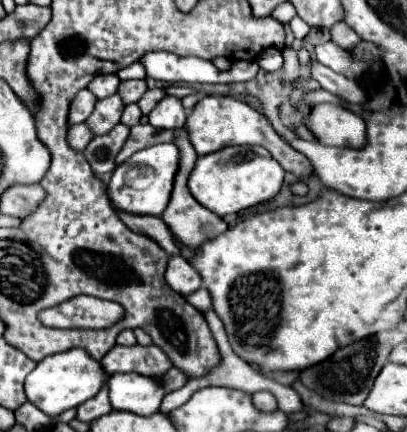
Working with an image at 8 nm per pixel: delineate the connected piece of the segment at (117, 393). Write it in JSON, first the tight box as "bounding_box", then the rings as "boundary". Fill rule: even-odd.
{"bounding_box":[109,368,187,416],"boundary":[[[179,368],[165,372],[161,382],[141,374],[113,374],[109,378],[109,400],[113,410],[127,410],[141,416],[159,412],[159,404],[167,392],[183,388],[187,376]]]}

